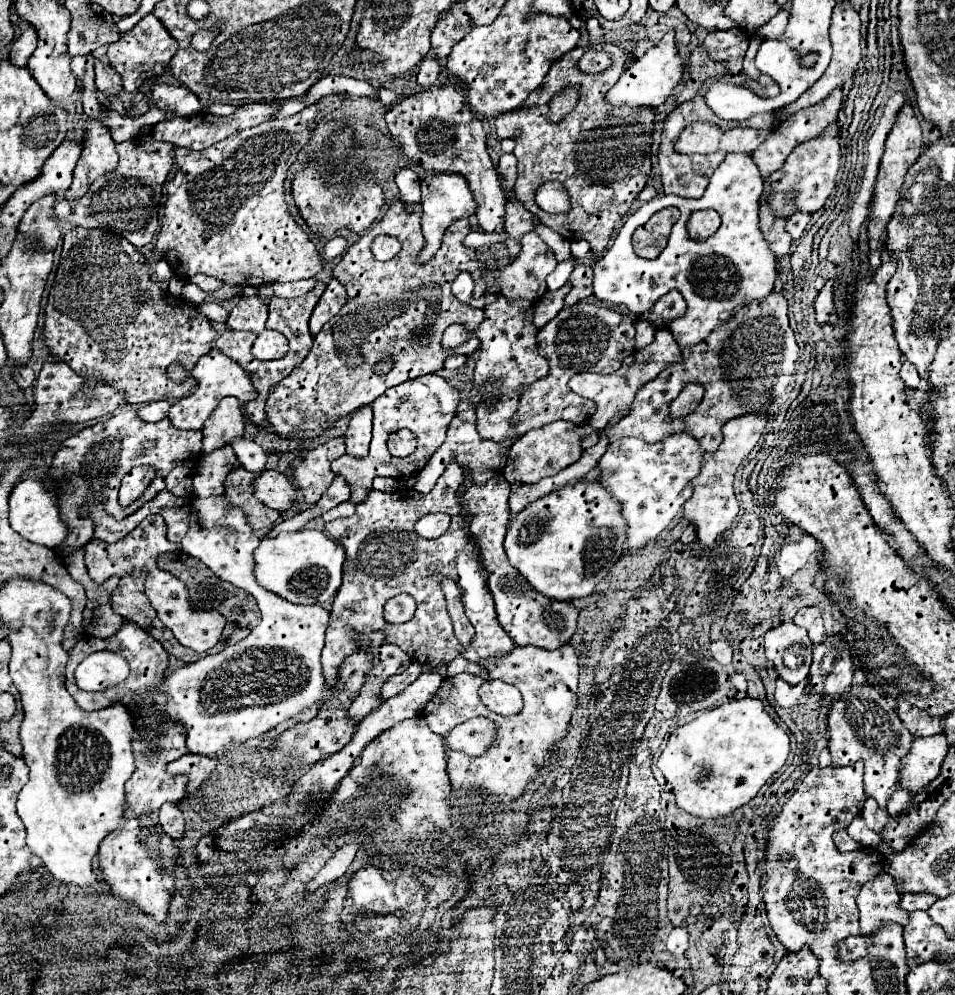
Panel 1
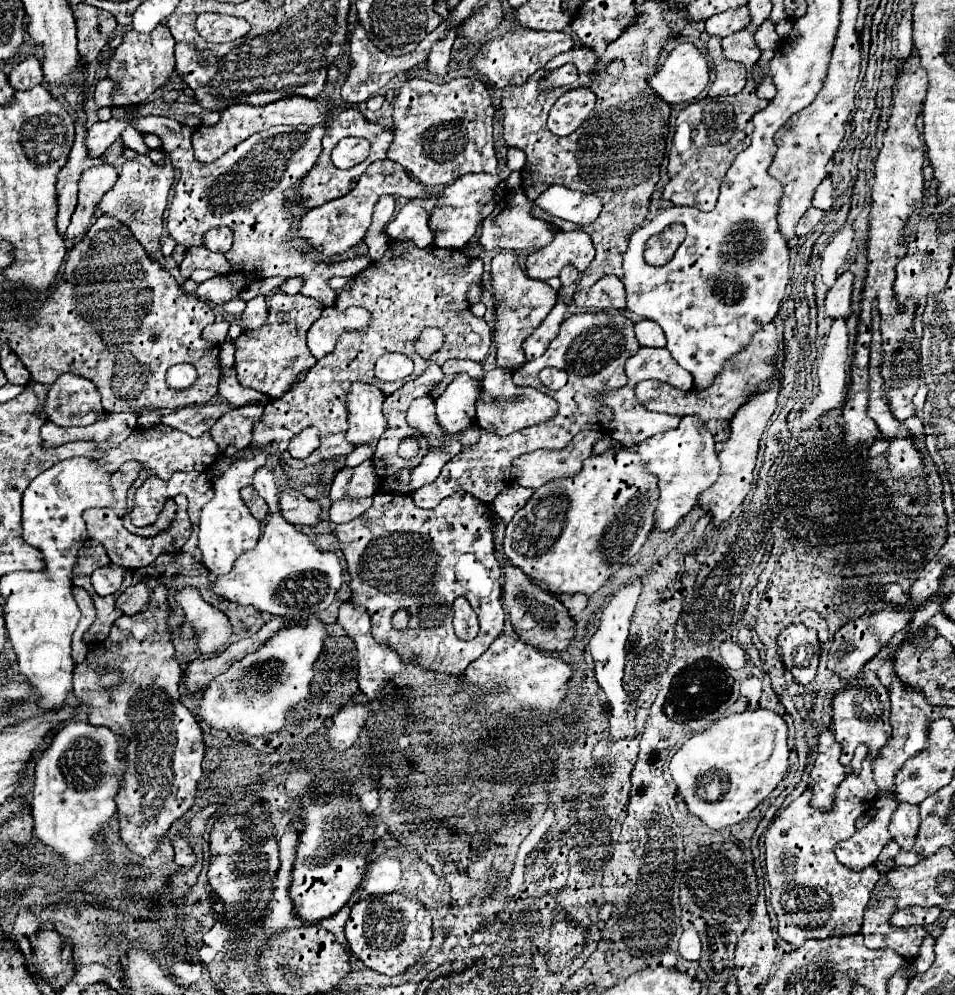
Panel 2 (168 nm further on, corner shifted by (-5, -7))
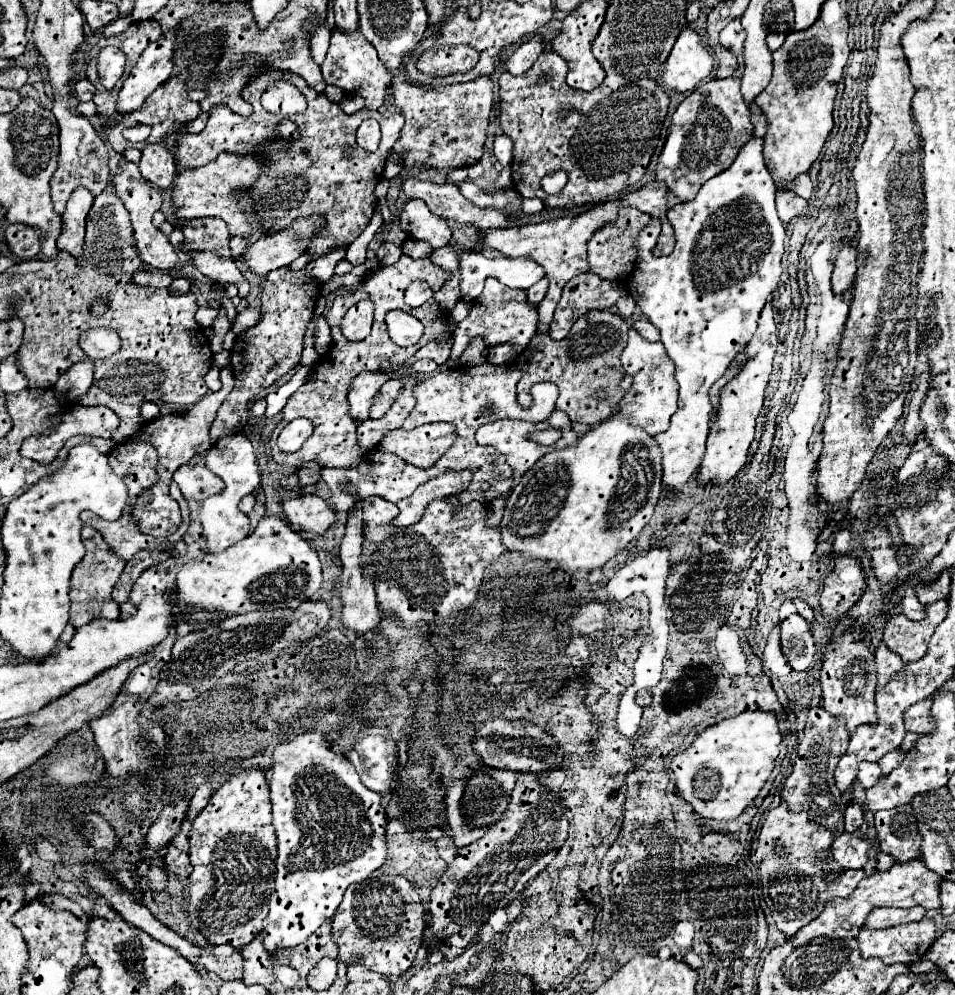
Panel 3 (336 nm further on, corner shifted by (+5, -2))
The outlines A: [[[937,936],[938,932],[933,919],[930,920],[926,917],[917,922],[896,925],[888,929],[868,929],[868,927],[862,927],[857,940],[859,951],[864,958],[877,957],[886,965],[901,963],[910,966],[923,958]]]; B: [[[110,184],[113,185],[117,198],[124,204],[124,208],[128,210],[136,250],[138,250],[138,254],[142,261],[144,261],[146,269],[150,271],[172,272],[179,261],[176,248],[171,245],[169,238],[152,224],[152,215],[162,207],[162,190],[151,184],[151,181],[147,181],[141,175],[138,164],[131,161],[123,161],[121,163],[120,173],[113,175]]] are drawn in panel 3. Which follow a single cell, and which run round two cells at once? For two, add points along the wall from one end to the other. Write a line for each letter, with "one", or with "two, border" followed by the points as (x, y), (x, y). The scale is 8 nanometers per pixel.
A: one
B: one

